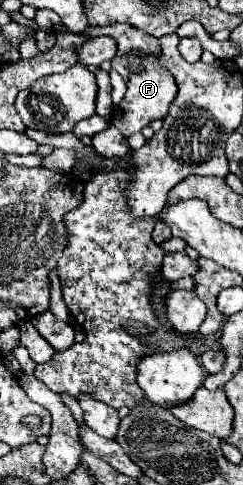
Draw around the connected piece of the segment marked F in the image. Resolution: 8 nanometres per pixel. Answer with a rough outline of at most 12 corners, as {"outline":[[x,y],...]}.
{"outline":[[126,23],[112,35],[128,91],[112,123],[130,137],[164,119],[178,87],[158,61],[158,39]]}

